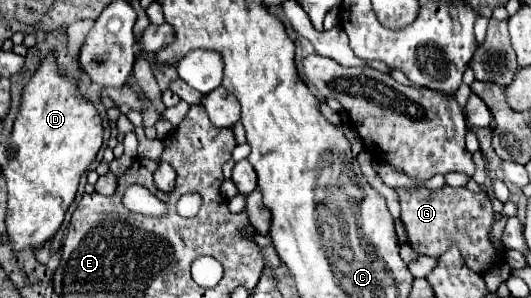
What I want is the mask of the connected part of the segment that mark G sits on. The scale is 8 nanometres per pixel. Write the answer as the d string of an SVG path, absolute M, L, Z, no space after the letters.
M442 186L438 190L398 190L402 206L402 222L408 230L408 242L418 254L440 256L450 246L456 246L462 252L468 268L474 272L486 272L492 266L504 262L504 256L492 246L488 230L494 222L492 204L486 194L470 192L466 188Z

